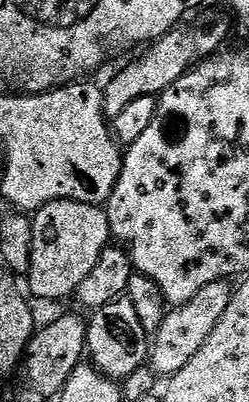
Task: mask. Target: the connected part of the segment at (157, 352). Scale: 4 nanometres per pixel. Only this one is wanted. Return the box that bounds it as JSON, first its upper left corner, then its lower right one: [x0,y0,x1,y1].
[149,281,232,376]

